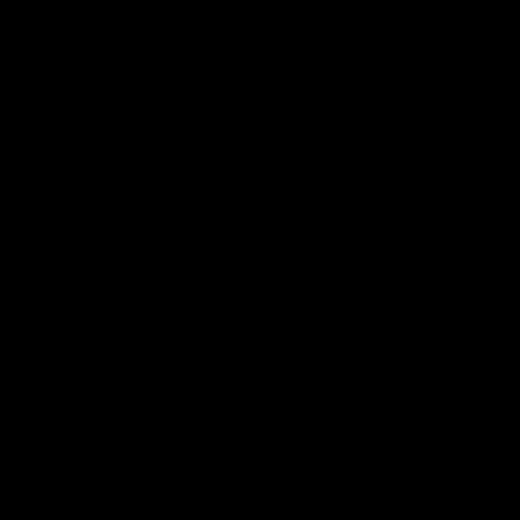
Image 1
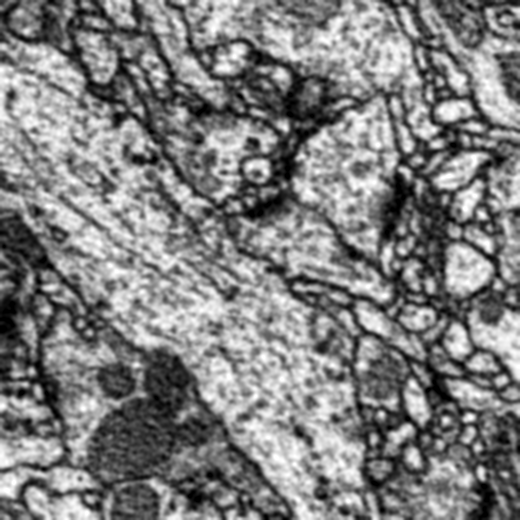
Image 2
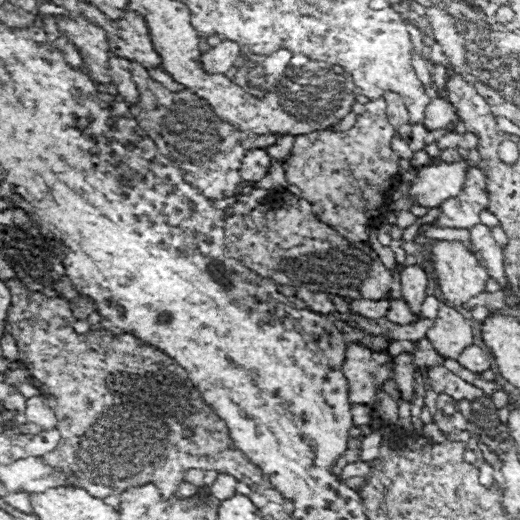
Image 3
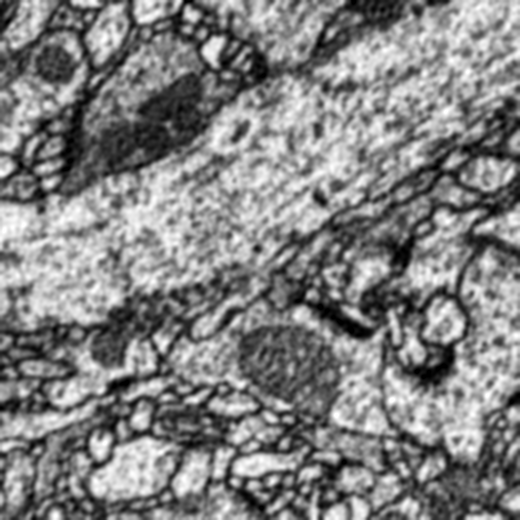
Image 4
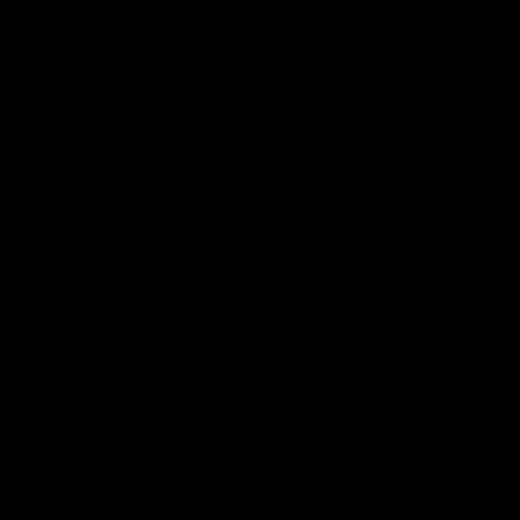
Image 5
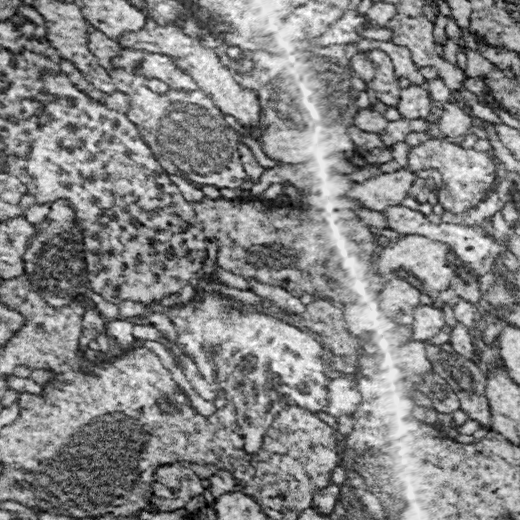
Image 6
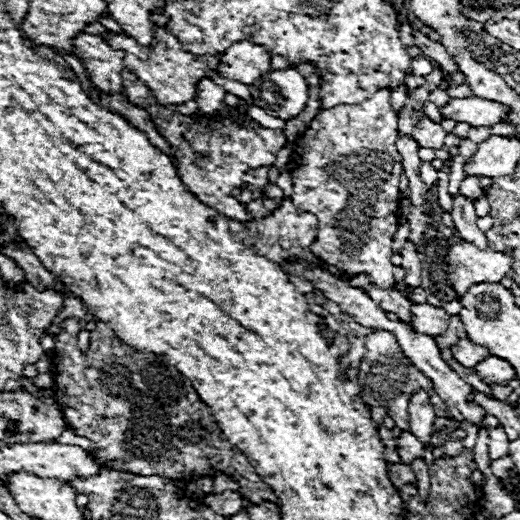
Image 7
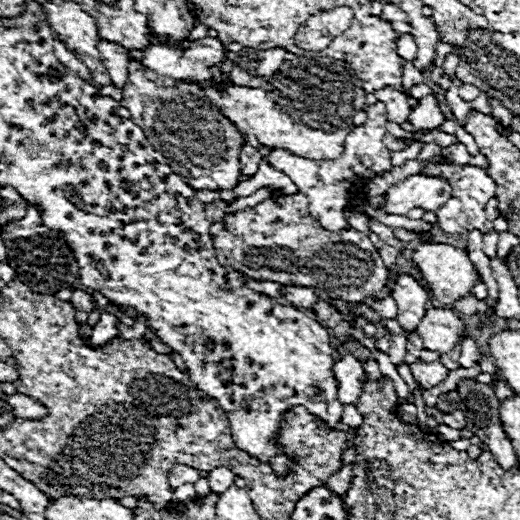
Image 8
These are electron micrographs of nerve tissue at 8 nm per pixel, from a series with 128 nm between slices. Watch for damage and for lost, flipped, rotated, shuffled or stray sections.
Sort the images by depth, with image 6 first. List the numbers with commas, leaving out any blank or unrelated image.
6, 8, 3, 2, 7, 4

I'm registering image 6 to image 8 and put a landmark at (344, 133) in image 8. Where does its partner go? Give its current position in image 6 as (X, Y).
(339, 124)

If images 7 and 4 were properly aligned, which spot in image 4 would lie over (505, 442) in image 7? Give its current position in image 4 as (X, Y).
(15, 442)

